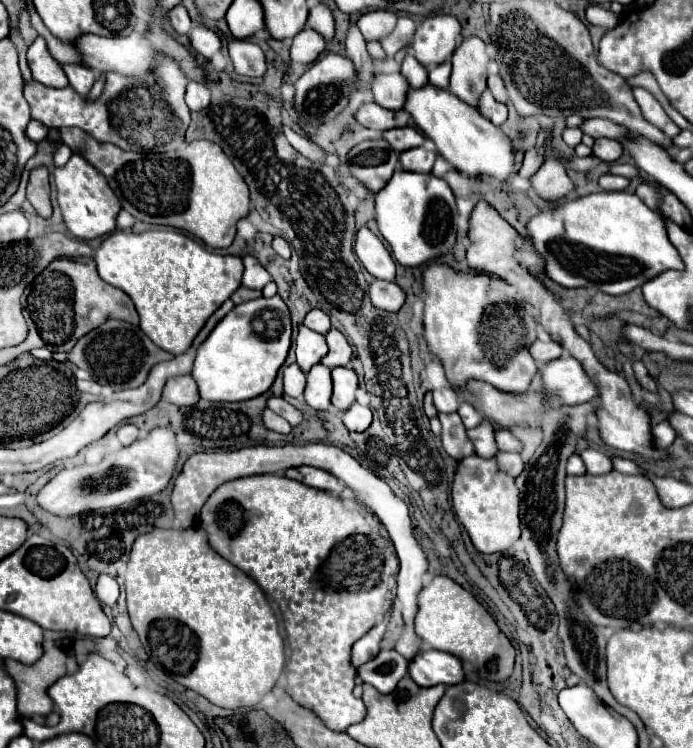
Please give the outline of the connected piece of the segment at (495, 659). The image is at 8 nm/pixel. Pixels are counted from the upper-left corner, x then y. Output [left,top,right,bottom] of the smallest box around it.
[415,575,515,683]

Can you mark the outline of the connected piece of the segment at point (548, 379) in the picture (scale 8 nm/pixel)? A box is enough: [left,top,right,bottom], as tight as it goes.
[541,355,597,405]

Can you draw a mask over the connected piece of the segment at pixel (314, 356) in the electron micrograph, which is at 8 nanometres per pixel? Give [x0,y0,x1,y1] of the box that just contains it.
[297,325,327,371]

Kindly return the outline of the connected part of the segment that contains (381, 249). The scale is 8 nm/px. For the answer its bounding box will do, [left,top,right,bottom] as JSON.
[355,227,395,281]

